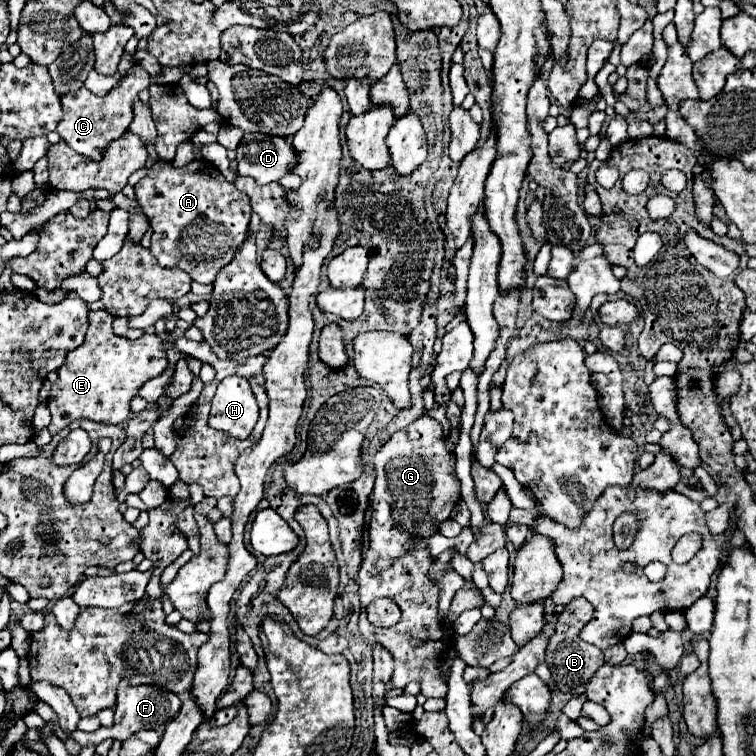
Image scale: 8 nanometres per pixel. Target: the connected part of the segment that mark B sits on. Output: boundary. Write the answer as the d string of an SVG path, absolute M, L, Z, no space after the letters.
M577 598L573 602L569 602L565 612L559 616L557 630L555 630L555 634L551 638L551 644L547 648L545 664L549 666L549 670L553 674L553 680L557 682L555 686L561 692L567 692L567 694L585 692L585 684L591 680L591 676L597 672L597 668L601 668L605 664L603 652L597 646L593 646L589 642L583 642L581 636L579 636L583 626L591 620L591 616L593 616L593 606L583 598Z

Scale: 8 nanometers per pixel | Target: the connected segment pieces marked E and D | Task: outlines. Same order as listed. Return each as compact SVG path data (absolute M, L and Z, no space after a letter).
M105 310L89 312L89 330L85 340L75 350L67 352L63 366L59 368L59 380L53 384L47 406L51 410L51 434L57 434L77 418L89 418L105 424L123 424L131 410L129 400L151 378L159 376L167 366L167 354L163 342L155 334L147 338L129 340L113 332L113 316Z
M245 134L237 146L237 172L243 176L253 176L257 184L267 184L281 180L291 174L297 164L299 154L283 136L269 134Z

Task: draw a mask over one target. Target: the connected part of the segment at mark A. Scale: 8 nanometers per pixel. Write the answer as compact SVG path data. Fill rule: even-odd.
M161 160L147 170L147 176L135 184L137 202L153 226L151 254L163 268L181 268L195 282L213 284L221 268L233 260L243 240L247 238L247 226L251 218L251 204L245 192L239 192L225 176L207 160L193 160L185 168L171 168L169 162Z

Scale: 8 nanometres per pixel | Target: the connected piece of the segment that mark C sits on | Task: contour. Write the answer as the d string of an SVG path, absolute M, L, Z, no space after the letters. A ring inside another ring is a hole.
M133 64L127 74L111 88L105 96L95 96L87 88L79 88L77 92L67 92L61 96L63 106L63 120L57 126L59 136L75 150L89 158L97 156L97 148L109 146L113 140L125 134L133 120L133 100L139 96L141 90L147 90L151 84L149 72L141 64Z

